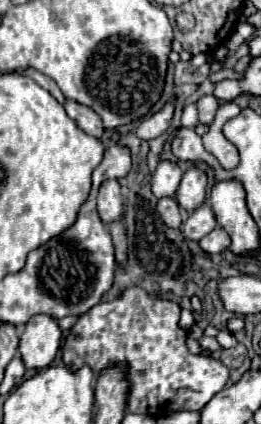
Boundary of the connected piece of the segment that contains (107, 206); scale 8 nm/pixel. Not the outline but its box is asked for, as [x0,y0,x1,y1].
[97,180,123,224]

